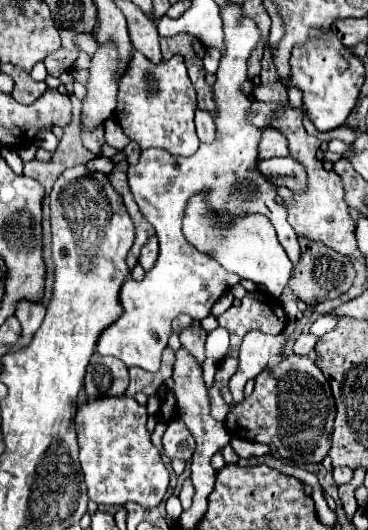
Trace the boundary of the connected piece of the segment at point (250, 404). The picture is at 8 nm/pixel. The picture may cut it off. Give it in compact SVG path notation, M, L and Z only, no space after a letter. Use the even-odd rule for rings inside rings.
M289 354L255 378L253 394L231 408L225 426L231 436L275 446L283 460L321 462L331 448L335 400L323 372L309 356Z

